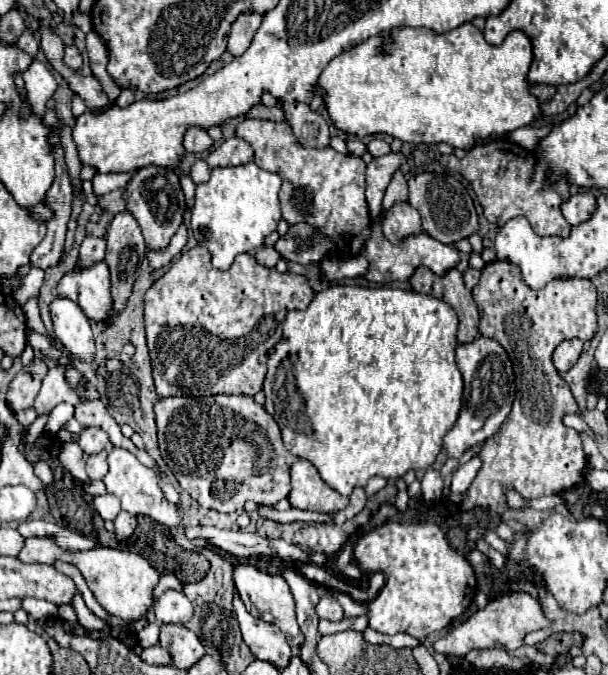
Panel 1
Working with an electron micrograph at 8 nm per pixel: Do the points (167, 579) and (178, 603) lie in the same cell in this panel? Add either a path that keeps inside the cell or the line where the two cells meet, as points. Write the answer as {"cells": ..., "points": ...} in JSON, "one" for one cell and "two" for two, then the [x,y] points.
{"cells":"two","points":[[155,599],[158,599],[167,589],[177,589],[178,592],[183,592]]}

